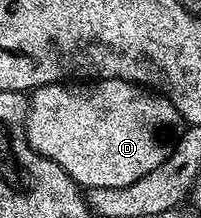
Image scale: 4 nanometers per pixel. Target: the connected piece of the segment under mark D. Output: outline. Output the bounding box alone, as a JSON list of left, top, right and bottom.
[25,78,183,190]

